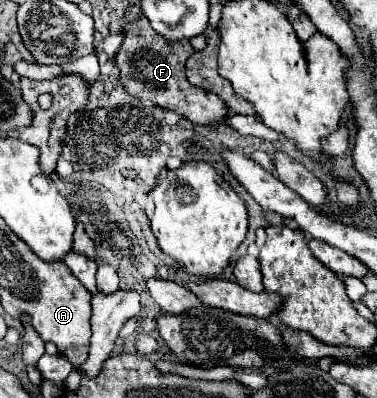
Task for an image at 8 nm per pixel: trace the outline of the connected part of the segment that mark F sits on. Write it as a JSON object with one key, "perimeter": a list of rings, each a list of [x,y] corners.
{"perimeter":[[[140,16],[136,22],[128,24],[122,34],[124,34],[124,42],[114,58],[120,70],[120,82],[126,94],[138,100],[150,100],[162,108],[170,108],[194,124],[220,122],[226,116],[226,106],[216,94],[196,88],[186,80],[184,64],[188,56],[194,54],[194,48],[190,46],[188,40],[166,42],[166,38],[158,38],[150,22],[146,22],[146,16]]]}

